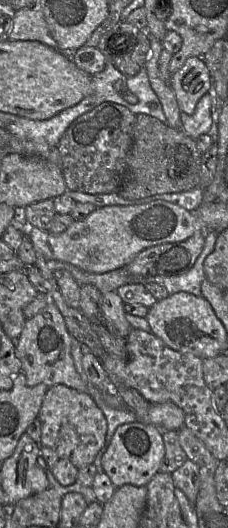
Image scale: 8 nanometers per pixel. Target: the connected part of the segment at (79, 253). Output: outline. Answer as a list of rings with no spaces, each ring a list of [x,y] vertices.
[[[155,200],[135,206],[104,206],[82,221],[74,221],[63,233],[51,234],[31,226],[28,222],[21,231],[27,236],[37,256],[45,260],[69,263],[90,273],[106,273],[125,267],[146,248],[181,242],[196,232],[207,229],[192,212],[165,200]]]

